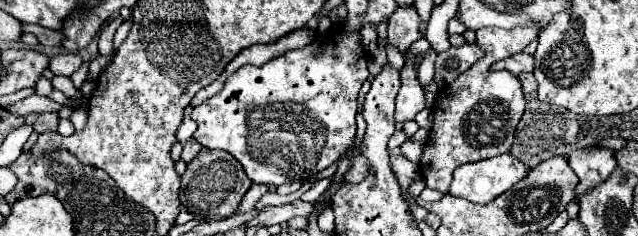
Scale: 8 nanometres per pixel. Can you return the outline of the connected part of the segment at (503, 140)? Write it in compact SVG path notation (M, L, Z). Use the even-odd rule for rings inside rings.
M533 24L511 28L505 34L485 34L485 28L477 30L477 44L485 52L483 58L477 60L467 72L463 72L453 84L443 86L437 94L437 104L433 106L433 128L431 128L429 140L423 148L421 166L419 166L421 176L429 188L445 194L445 192L449 192L449 184L453 180L453 170L457 166L509 152L509 148L513 144L513 132L515 132L515 128L523 116L523 110L525 110L523 88L517 76L507 71L490 71L489 66L501 58L509 58L509 56L521 52L529 42L533 42L537 38L537 34L539 34L539 28Z

